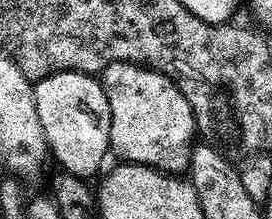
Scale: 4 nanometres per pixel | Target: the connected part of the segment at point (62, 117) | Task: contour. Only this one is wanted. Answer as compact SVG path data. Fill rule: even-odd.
M54 73L45 79L34 82L37 119L41 119L41 131L47 140L50 156L59 160L60 170L84 179L91 176L103 165L103 156L111 149L111 116L109 99L103 90L102 80L90 73Z

